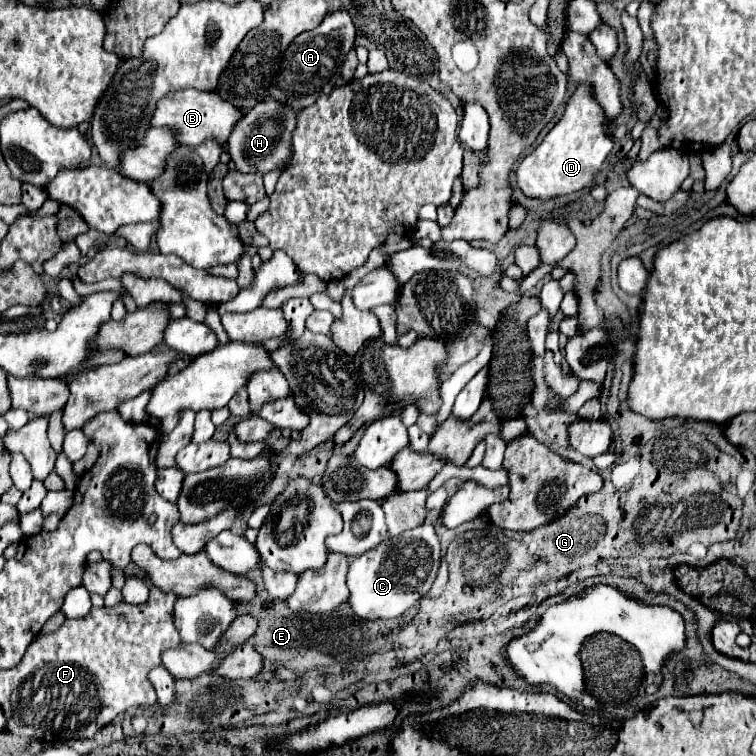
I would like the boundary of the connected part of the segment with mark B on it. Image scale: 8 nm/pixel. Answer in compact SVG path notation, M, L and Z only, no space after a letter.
M190 87L190 89L180 89L180 91L166 93L156 103L150 125L170 129L170 133L176 133L176 141L184 143L184 145L198 147L208 137L214 137L222 145L226 145L228 133L232 131L232 125L236 125L236 121L240 117L242 117L242 113L238 109L232 109L232 105L228 105L228 101L220 101L220 97L216 97L216 93L198 91L198 89Z

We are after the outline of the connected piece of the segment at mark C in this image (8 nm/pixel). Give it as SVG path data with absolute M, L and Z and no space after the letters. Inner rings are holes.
M430 519L414 529L390 537L350 561L348 605L362 619L394 619L414 607L432 587L440 565L440 543Z

